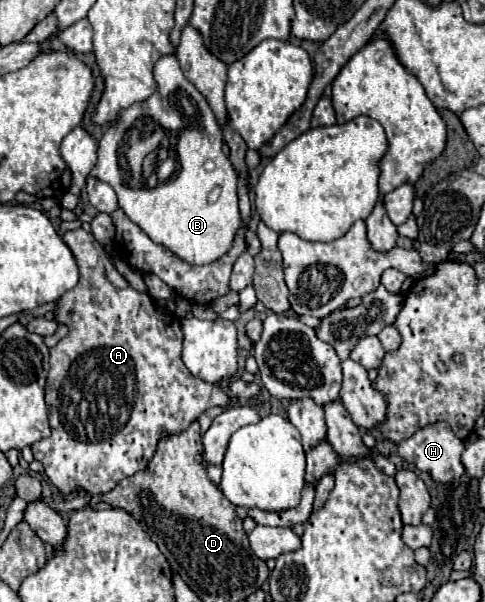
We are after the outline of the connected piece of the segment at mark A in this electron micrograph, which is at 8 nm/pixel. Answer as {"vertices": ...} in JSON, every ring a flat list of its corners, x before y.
{"vertices":[[78,228,78,230,66,232,62,238,64,238,64,242,68,244,68,248,72,250,72,254,74,254,74,258,78,262,80,282,58,300,60,304,58,304,58,308,54,312,56,320,64,322,70,328,70,332,54,348,50,348,50,372,48,372,48,384,46,384,46,404,48,404,48,420,50,420,52,434,48,438,42,438,36,444,32,444,32,452,34,452,34,458,44,464,44,470,46,470,50,482,60,492,70,494,70,492,76,492,76,490,86,490,88,494,104,494,104,492,110,492,120,480,124,480,124,478,136,474,138,470,146,468,148,460,156,452,156,444,162,438,162,432,170,432,170,434,182,432,184,428,188,428,190,422,198,420,204,410,208,410,212,406,226,406,230,402,230,396,224,390,220,390,218,386,208,384,208,382,192,376,188,372,188,368,184,368,184,362,180,358,180,352,182,352,182,328,180,328,180,320,174,314,170,314,168,310,160,308,148,294,136,292,124,280,124,276,116,270,116,266,112,264,112,260,108,258,108,254,102,250,104,246,92,236,92,232,86,232,84,228]]}

